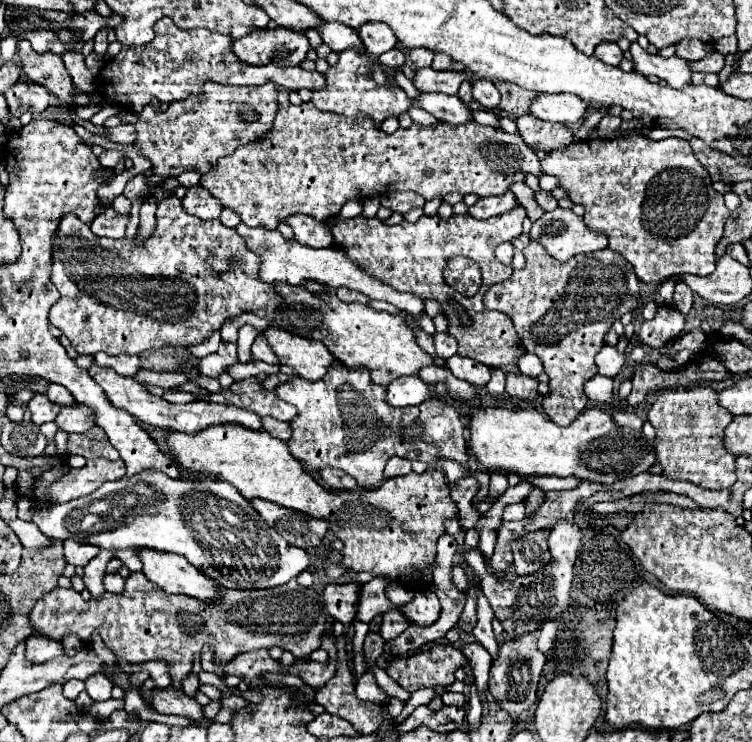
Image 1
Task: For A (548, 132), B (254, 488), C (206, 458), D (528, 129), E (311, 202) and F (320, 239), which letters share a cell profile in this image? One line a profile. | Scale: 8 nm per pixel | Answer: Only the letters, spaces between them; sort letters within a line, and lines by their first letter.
A D
B C
E
F

